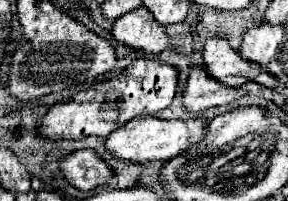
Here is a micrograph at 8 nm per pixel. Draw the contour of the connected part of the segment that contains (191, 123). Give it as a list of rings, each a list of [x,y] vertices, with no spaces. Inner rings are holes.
[[[139,117],[135,123],[125,123],[123,127],[115,129],[105,139],[105,149],[125,161],[125,163],[149,163],[149,161],[167,161],[175,155],[181,155],[193,143],[203,139],[203,131],[207,127],[205,119],[189,119],[189,121],[161,121],[155,117]]]

